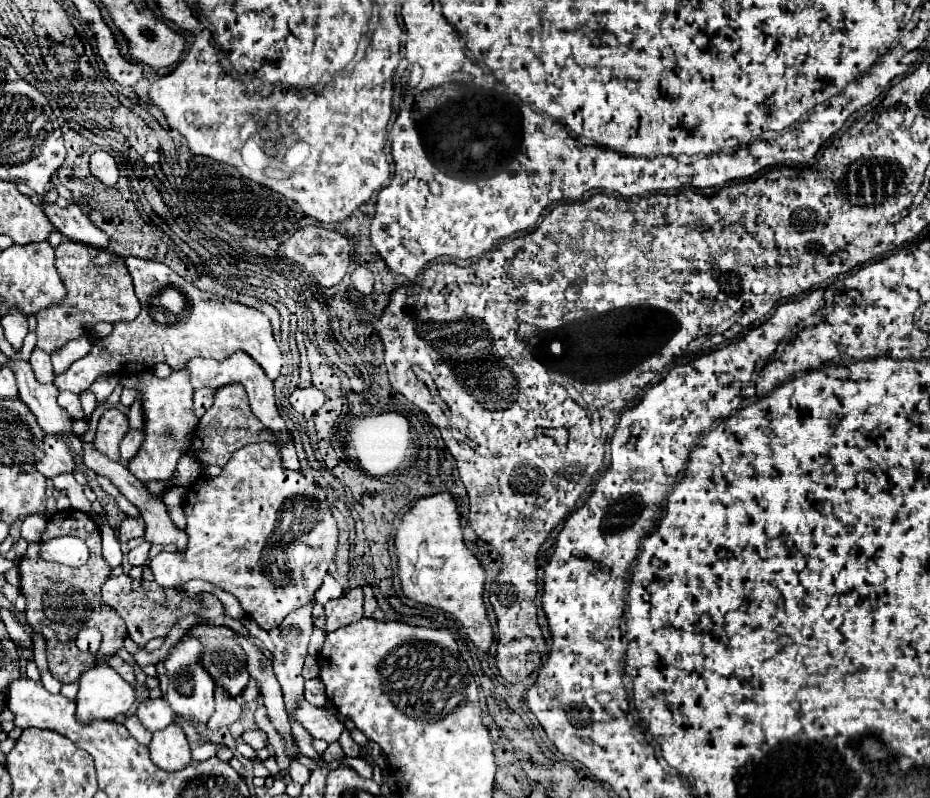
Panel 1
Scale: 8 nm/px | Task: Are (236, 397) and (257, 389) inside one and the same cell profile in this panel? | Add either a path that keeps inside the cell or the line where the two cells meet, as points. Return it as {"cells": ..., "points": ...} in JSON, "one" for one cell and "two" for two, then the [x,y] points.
{"cells":"two","points":[[217,389],[234,382],[242,384],[246,389],[250,408],[258,417],[258,420],[266,428],[279,433],[280,444],[278,444]]}

